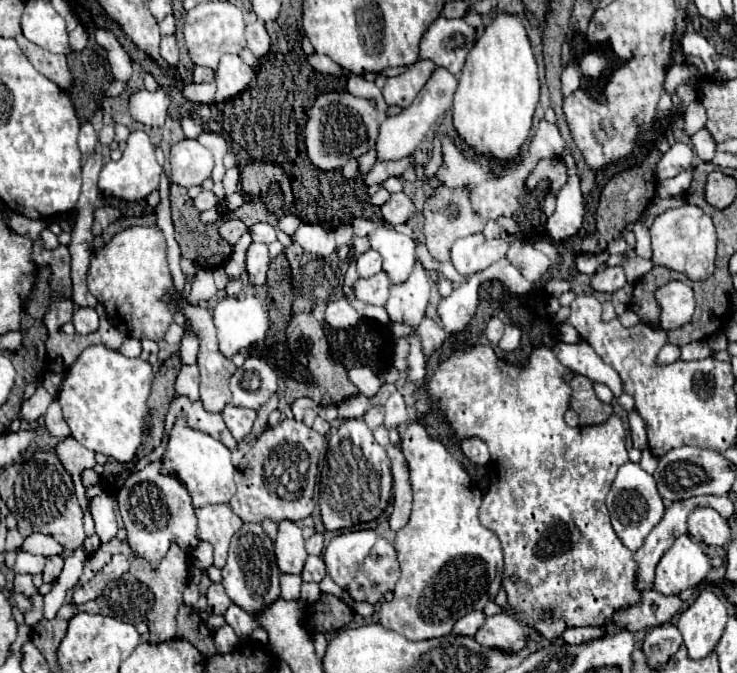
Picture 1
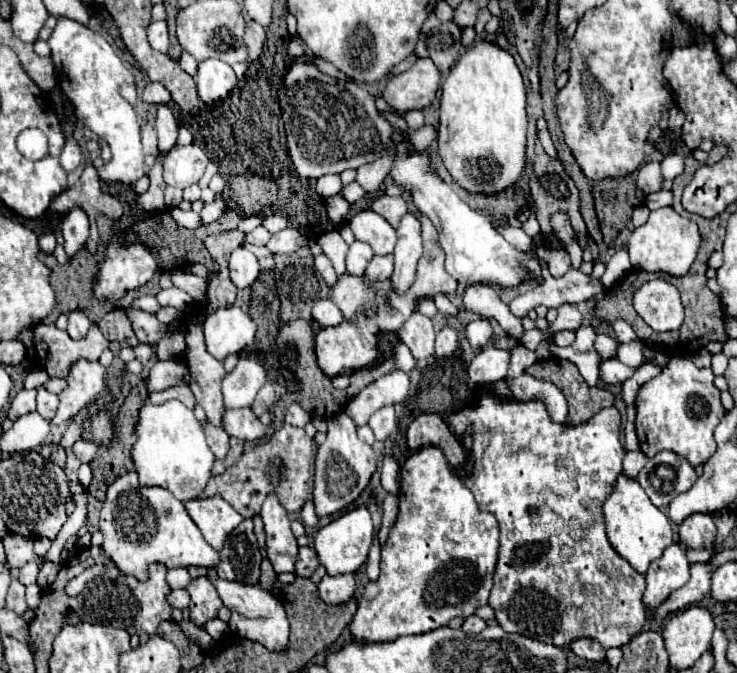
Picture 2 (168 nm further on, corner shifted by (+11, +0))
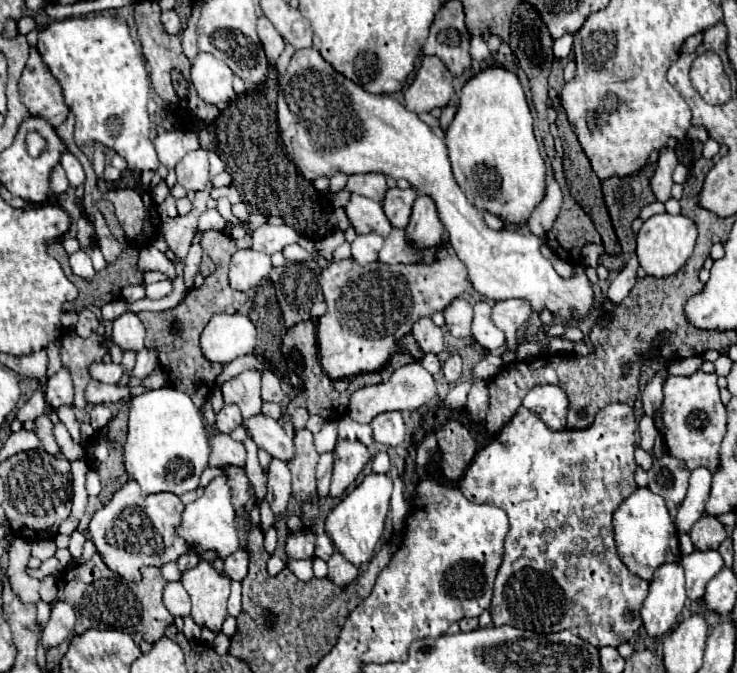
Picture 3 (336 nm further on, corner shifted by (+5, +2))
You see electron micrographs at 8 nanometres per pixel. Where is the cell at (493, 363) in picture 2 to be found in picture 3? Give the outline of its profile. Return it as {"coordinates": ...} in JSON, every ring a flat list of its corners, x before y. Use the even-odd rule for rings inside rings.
{"coordinates":[[524,299,498,301,492,307,492,321,508,335,508,349,516,349,518,347,516,331,524,323,528,323,530,315,532,315,532,307]]}

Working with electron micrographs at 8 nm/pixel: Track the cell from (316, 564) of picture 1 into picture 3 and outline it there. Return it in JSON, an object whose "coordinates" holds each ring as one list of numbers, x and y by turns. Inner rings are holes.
{"coordinates":[[326,533,318,535,318,537,316,537,316,551,314,551,314,557,328,561,332,553,334,553,334,547,332,547,332,541,330,541,330,537,328,537]]}

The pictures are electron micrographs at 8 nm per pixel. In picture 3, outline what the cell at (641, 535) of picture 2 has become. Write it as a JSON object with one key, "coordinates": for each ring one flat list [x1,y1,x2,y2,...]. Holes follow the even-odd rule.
{"coordinates":[[638,487,630,497,626,497,620,507,614,511,614,535,616,535,616,549,618,557,624,565,638,577,650,581,652,573,662,563,680,561,680,547,678,547,678,533,674,521,666,509,666,503,660,495,652,493,648,487]]}

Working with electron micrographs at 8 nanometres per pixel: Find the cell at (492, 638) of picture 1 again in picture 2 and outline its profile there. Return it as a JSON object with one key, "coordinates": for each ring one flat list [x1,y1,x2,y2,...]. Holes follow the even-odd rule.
{"coordinates":[[476,615,466,617,464,623,462,623,462,631,464,633,480,633,480,629,484,629,484,627,486,627,486,623,480,617,476,617]]}

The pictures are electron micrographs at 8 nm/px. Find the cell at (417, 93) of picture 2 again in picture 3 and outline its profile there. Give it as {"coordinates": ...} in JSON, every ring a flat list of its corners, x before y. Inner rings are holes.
{"coordinates":[[424,57,414,81,404,91,404,107,414,113,446,107,454,93,452,75,438,57]]}

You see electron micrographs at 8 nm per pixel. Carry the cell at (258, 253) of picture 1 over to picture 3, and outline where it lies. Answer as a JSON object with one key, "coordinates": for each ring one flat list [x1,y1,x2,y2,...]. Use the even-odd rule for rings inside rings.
{"coordinates":[[240,249,230,261,230,287,238,291,248,291,268,279,272,269,270,257,254,249]]}

